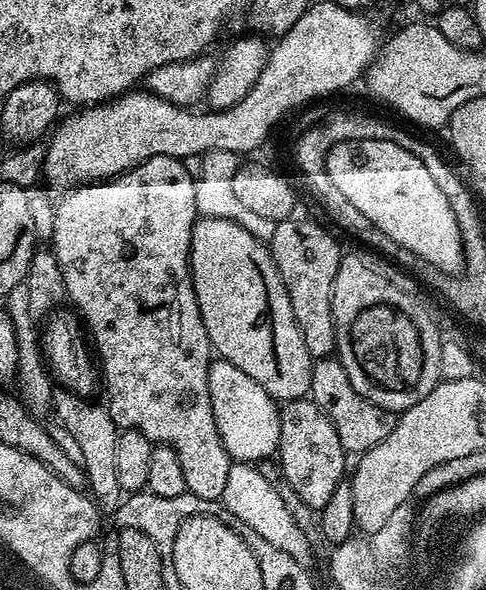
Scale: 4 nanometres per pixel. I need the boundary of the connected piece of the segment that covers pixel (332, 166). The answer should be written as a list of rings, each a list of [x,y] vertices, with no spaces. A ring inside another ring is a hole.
[[[380,137],[338,143],[328,153],[327,171],[330,180],[345,193],[346,200],[361,210],[378,234],[393,237],[393,241],[403,244],[430,265],[446,273],[458,272],[464,266],[464,237],[445,193],[441,193],[437,181],[433,181],[433,173],[429,173],[429,169],[425,169],[425,165],[398,142]]]

